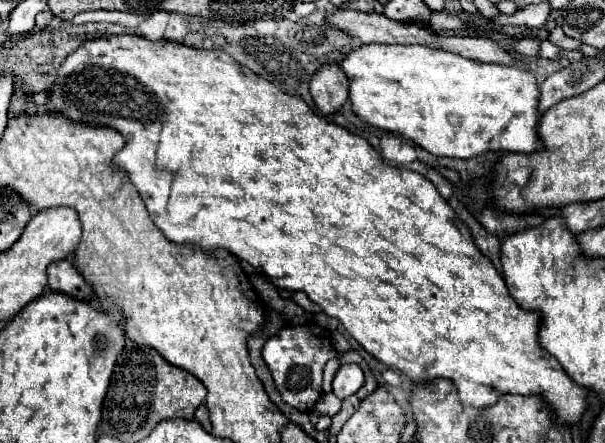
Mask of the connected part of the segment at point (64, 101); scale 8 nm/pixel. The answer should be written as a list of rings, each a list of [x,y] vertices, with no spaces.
[[[131,34],[89,40],[61,64],[59,78],[51,86],[47,106],[49,110],[61,112],[71,120],[111,126],[125,136],[127,144],[121,152],[117,152],[115,164],[129,174],[133,186],[141,192],[141,198],[147,204],[151,220],[171,242],[197,244],[201,248],[225,248],[231,254],[247,260],[259,274],[267,276],[271,284],[285,290],[303,290],[309,300],[323,308],[325,314],[339,318],[347,332],[371,356],[375,356],[389,368],[403,372],[413,384],[427,384],[437,378],[447,378],[459,390],[461,402],[473,408],[493,406],[501,394],[537,394],[547,402],[557,422],[567,426],[579,424],[583,414],[587,412],[589,390],[575,384],[565,374],[561,364],[545,348],[541,348],[537,340],[541,314],[519,308],[519,304],[511,298],[501,274],[495,270],[491,260],[483,256],[481,250],[475,246],[469,228],[455,216],[451,206],[441,198],[441,194],[429,180],[417,172],[389,166],[365,138],[351,134],[349,130],[327,120],[325,116],[319,118],[303,100],[281,92],[271,82],[251,72],[247,66],[237,64],[229,54],[221,50],[195,50],[167,40],[151,42],[147,38]]]

